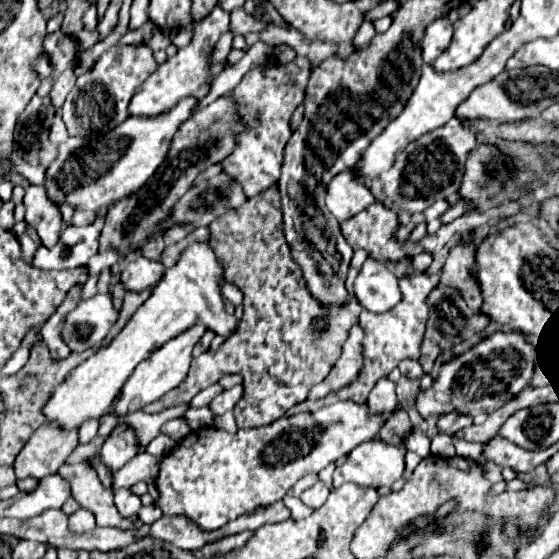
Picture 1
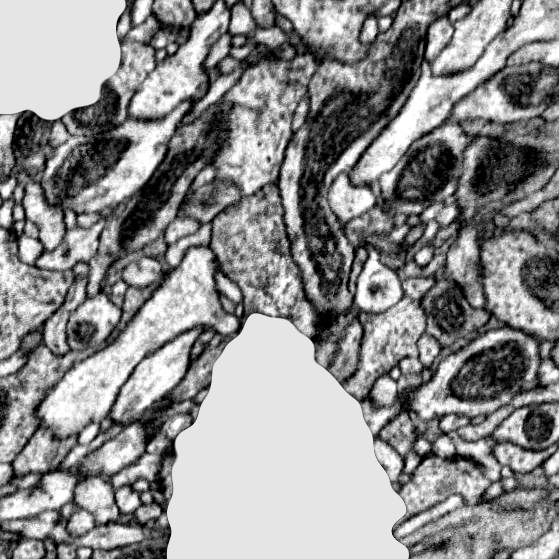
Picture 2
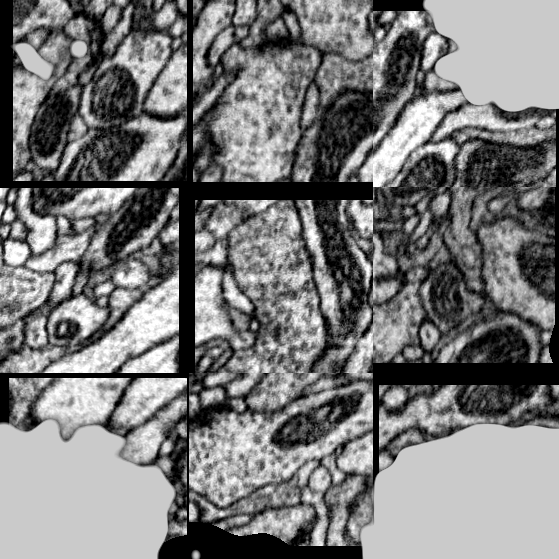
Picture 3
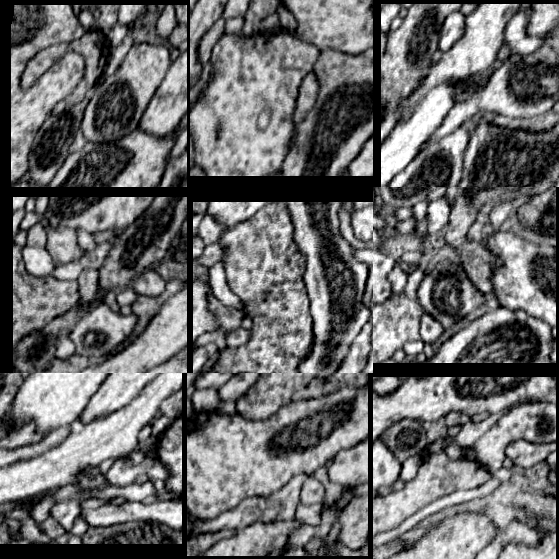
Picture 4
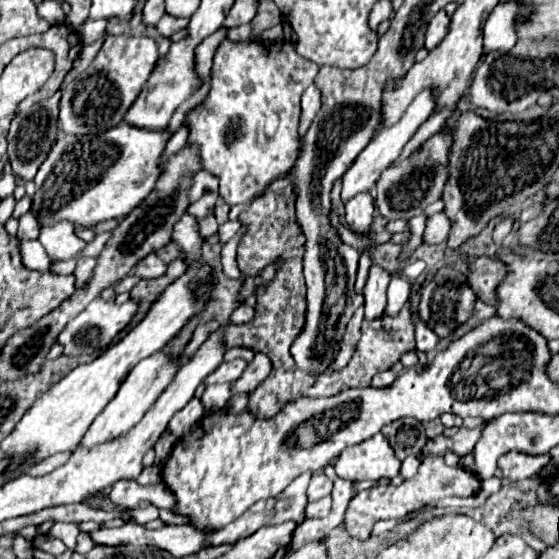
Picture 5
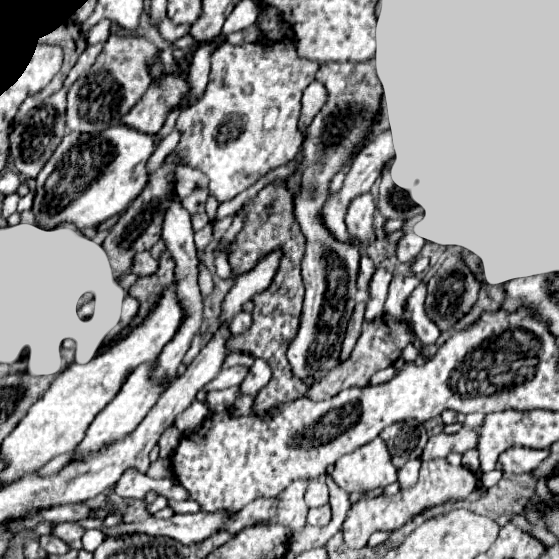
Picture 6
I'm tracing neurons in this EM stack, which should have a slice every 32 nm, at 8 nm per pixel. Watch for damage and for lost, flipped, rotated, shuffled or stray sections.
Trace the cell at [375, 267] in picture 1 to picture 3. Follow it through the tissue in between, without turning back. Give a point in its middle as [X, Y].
[382, 275]

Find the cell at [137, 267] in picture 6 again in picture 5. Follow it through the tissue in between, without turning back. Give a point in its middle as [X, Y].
[152, 267]

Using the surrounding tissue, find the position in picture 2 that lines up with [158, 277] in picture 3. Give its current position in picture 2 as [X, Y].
[168, 272]

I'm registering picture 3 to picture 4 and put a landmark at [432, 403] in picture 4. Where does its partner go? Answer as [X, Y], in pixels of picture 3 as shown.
[438, 417]

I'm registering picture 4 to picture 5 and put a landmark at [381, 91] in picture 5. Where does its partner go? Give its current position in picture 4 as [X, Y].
[393, 89]

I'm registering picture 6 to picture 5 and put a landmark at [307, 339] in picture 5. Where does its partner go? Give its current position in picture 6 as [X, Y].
[305, 342]

